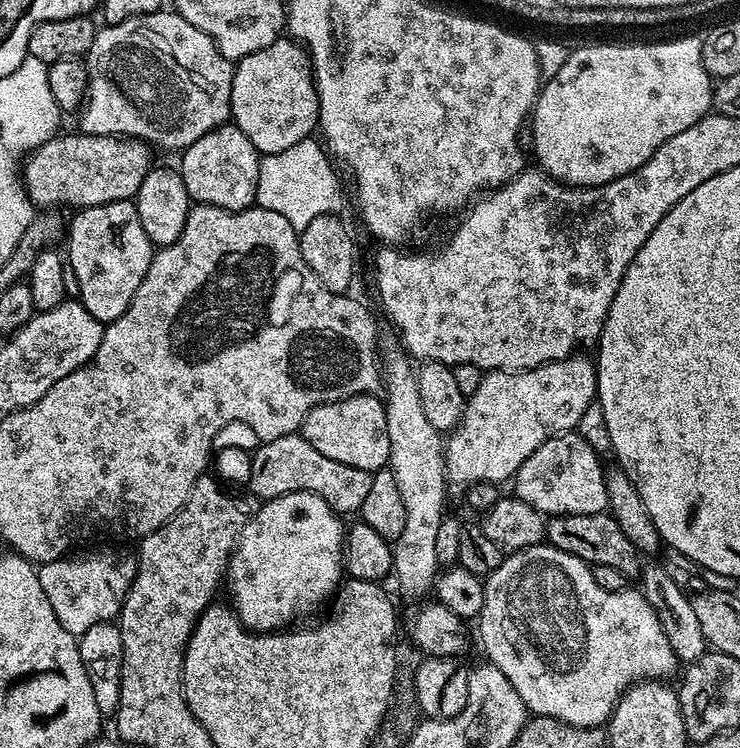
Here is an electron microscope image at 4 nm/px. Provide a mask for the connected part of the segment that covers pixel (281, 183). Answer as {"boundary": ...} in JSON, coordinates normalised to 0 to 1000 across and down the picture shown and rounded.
{"boundary":[[[427,184],[403,190],[392,195],[392,201],[357,209],[349,227],[346,273],[370,281],[370,286],[381,286],[381,291],[403,307],[419,302],[419,297],[431,289],[464,285],[465,257],[447,218],[439,194]]]}

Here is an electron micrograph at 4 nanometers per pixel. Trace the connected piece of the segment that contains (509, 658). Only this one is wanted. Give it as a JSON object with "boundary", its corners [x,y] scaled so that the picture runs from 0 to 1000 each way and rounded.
{"boundary":[[[739,725],[682,742],[680,751],[673,757],[673,762],[664,765],[654,775],[657,805],[649,817],[646,836],[649,834],[649,856],[654,860],[655,874],[659,876],[655,878],[664,888],[673,890],[673,896],[678,896],[678,901],[684,901],[689,917],[695,917],[695,922],[700,922],[700,928],[708,943],[714,945],[715,953],[727,957],[747,957],[776,971],[803,973],[815,969],[826,959],[827,951],[832,947],[832,941],[838,937],[845,922],[853,920],[855,914],[864,914],[866,909],[903,906],[897,904],[905,902],[916,890],[916,881],[907,869],[905,858],[896,845],[885,814],[881,813],[865,789],[854,790],[820,791],[814,789],[814,783],[808,783],[803,778],[800,762],[795,754],[770,739],[747,733]]]}

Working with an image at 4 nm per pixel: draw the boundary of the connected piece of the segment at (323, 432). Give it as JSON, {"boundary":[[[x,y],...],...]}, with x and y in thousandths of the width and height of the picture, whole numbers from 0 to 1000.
{"boundary":[[[512,528],[474,529],[419,548],[408,580],[424,602],[441,607],[441,612],[451,612],[451,618],[468,618],[468,623],[484,623],[484,628],[500,632],[526,624],[527,580],[522,580],[519,537]]]}

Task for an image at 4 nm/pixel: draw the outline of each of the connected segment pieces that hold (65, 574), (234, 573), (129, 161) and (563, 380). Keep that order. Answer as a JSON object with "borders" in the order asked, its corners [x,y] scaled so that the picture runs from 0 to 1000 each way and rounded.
{"borders":[[[[114,738],[109,743],[88,741],[66,754],[53,755],[57,789],[73,810],[73,821],[86,841],[107,852],[122,837],[151,832],[162,822],[170,794],[184,770],[184,750],[162,738]]],[[[393,658],[369,668],[355,670],[342,683],[324,710],[319,737],[314,739],[305,763],[305,786],[314,795],[311,811],[326,834],[341,845],[376,845],[388,841],[399,824],[427,813],[461,785],[465,762],[465,713],[461,691],[423,658]]],[[[77,179],[55,198],[39,203],[30,219],[30,245],[39,267],[54,281],[88,273],[112,281],[161,267],[178,267],[192,238],[205,229],[207,199],[193,187],[161,182],[85,182]]],[[[785,473],[766,476],[742,487],[707,495],[665,495],[651,505],[646,521],[631,531],[627,557],[622,568],[604,584],[600,595],[600,630],[612,648],[631,650],[641,644],[691,643],[697,630],[746,583],[774,576],[782,568],[786,553],[805,535],[805,488]]]]}

